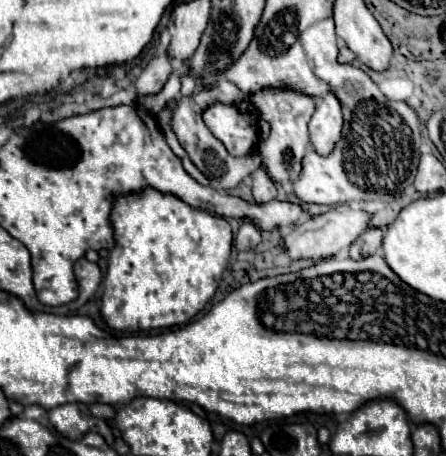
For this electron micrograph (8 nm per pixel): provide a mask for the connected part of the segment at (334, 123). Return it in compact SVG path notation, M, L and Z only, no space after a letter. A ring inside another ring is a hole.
M328 93L322 99L318 99L316 111L308 123L310 141L318 155L322 157L330 155L330 151L334 149L342 135L343 124L342 107L336 95Z

